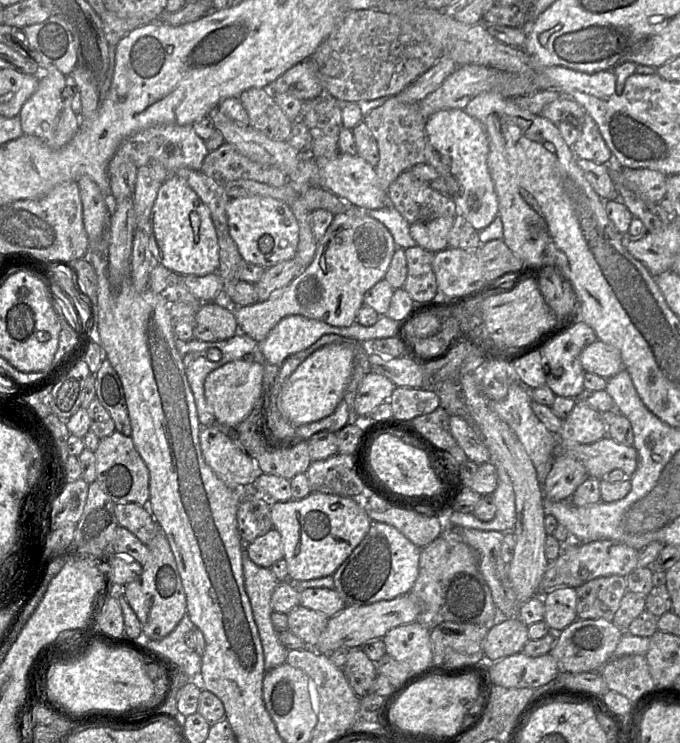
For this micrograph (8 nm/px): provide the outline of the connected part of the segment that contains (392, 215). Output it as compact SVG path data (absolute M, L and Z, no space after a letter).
M389 203L381 209L366 210L366 215L378 220L389 230L397 247L407 249L417 246L410 235L410 224Z

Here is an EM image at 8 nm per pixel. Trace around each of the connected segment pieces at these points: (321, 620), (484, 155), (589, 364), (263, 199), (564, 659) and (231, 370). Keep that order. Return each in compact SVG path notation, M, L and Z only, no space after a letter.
M300 605L291 610L287 617L288 629L311 648L315 648L330 618Z
M463 109L441 110L427 119L425 143L425 163L434 167L444 178L448 187L448 196L454 201L458 214L463 216L478 232L489 226L498 216L498 199L488 170L489 143L482 124Z
M598 339L581 351L579 359L585 372L604 379L611 378L624 369L620 351Z
M268 196L231 198L226 212L230 236L246 262L268 269L296 256L299 226L285 202Z
M577 619L561 632L557 633L557 643L549 654L556 660L559 671L572 673L599 671L613 656L622 637L622 632L612 621L604 619Z
M238 359L211 371L204 382L204 394L221 427L236 428L252 411L263 396L264 363Z

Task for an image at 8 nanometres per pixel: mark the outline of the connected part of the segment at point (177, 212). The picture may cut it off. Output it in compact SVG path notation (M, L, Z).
M170 174L157 192L149 219L149 248L156 261L180 275L218 273L219 246L209 208L188 183Z

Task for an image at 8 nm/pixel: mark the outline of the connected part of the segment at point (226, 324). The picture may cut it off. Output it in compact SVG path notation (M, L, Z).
M204 302L194 316L194 324L211 331L216 340L226 340L239 332L231 304Z

